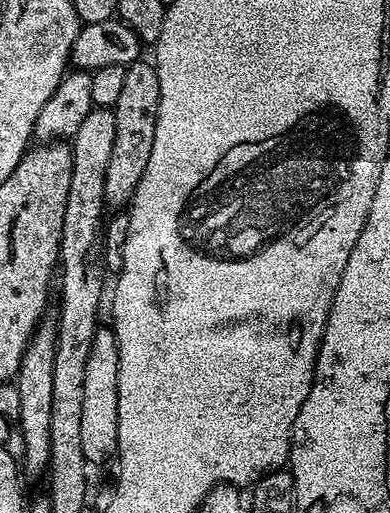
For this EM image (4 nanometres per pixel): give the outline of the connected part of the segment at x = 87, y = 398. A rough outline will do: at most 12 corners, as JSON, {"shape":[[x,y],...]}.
{"shape":[[94,332],[84,366],[87,465],[118,454],[119,342]]}

